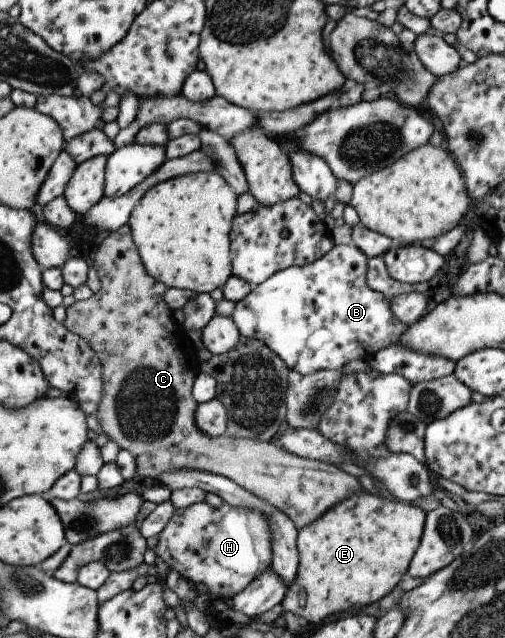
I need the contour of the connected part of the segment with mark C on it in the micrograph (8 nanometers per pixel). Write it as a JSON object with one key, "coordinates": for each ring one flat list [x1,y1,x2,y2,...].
{"coordinates":[[127,223,109,232,109,236,102,240,94,254,93,268,99,278,99,290,88,299,74,301,67,306,63,325,87,342,101,364,103,395,95,418,101,433,135,458,135,472,138,476,156,479,163,472,180,469,222,475,268,504,273,504,297,529,309,525,353,493,364,491,355,476,332,464,294,456,272,442,233,439,225,434,212,438,202,434,194,424,193,414,197,402,191,395,191,386,199,372,200,362,184,328,171,317,171,310,164,302,163,294,167,286,151,277,142,266]]}

